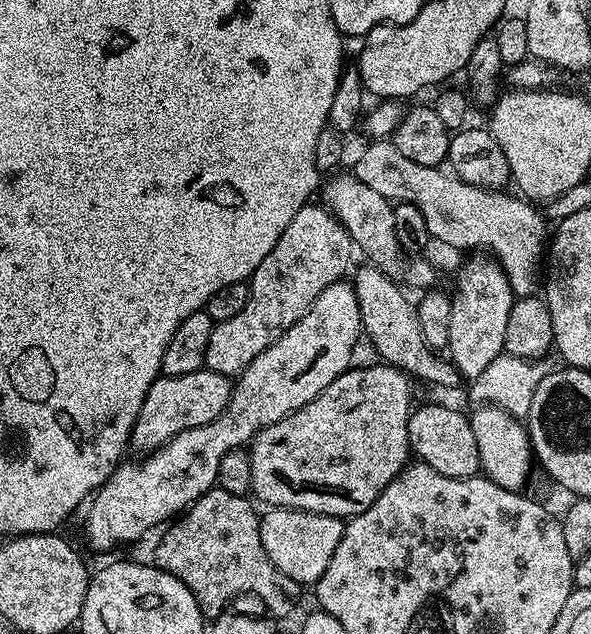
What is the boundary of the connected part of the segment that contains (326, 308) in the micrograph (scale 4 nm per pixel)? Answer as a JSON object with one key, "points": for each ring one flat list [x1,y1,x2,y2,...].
{"points":[[340,280,327,286,312,303,307,314,299,322,295,322,290,330,285,331,274,344,267,346,267,350,263,350,263,354,259,354,259,358,255,358,255,362,251,362,247,370,241,372,233,385,229,404,223,414,219,414,219,418,215,418,210,424,183,430,161,448,137,458,134,464,122,462,117,465,111,478,107,478,107,482,97,489,88,501,89,513,85,516,86,542,97,548,109,548,112,544,129,544,132,540,147,535,156,524,164,525,184,513,189,505,217,484,217,471,221,460,244,449,259,434,259,430,279,422,307,402,313,401,339,373,348,371,353,350,362,334,362,318,352,285,348,281]]}

